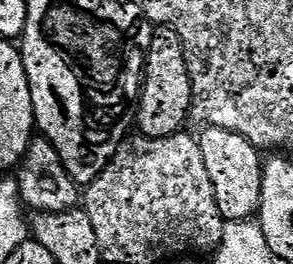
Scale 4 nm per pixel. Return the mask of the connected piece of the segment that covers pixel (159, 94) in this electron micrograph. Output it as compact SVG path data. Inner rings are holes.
M171 34L156 36L146 44L144 74L138 103L134 108L134 124L139 135L150 138L166 138L181 131L180 123L189 119L188 103L192 100L192 87L184 66L184 52L180 42Z

